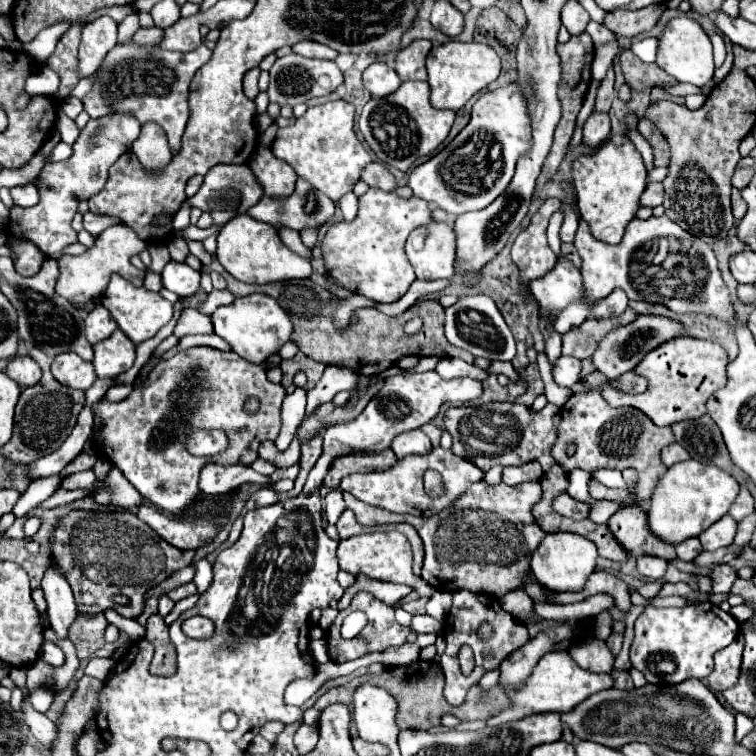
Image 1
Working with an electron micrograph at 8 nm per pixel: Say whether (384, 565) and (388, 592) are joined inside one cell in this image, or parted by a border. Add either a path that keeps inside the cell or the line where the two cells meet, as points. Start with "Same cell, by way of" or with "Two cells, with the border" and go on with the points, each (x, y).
Two cells, with the border (356, 576), (364, 574), (368, 577), (371, 577), (372, 579), (379, 579), (380, 581), (389, 581), (392, 583), (409, 585), (413, 589), (413, 592)

